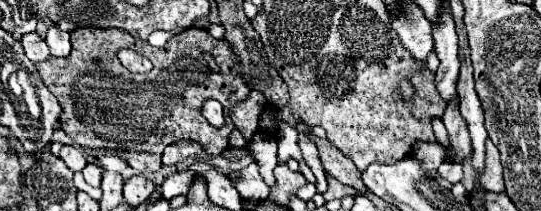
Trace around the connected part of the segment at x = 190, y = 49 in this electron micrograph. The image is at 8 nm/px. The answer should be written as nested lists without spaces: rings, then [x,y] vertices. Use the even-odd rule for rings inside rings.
[[[78,27],[70,33],[70,39],[72,53],[68,57],[50,57],[36,67],[40,79],[60,101],[62,129],[76,145],[116,153],[142,173],[158,171],[162,167],[162,149],[180,139],[200,141],[210,157],[220,155],[228,147],[228,135],[234,123],[228,121],[224,127],[214,129],[202,115],[206,99],[218,99],[228,113],[250,95],[250,87],[242,77],[242,63],[228,41],[214,39],[208,29],[200,27],[180,31],[160,49],[120,29]],[[122,47],[146,55],[154,65],[152,71],[136,75],[124,69],[116,59]],[[204,51],[214,55],[220,65],[218,73],[204,61]],[[94,59],[100,59],[100,63],[94,63]],[[122,151],[130,151],[132,155],[122,155]]]

